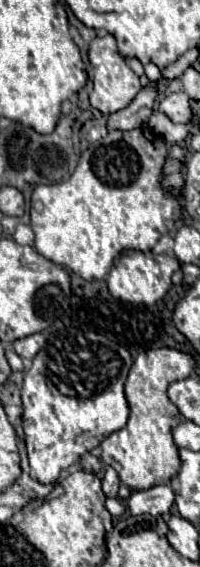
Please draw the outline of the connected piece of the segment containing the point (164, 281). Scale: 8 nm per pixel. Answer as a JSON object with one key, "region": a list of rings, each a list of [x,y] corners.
{"region":[[[122,251],[116,259],[114,259],[114,267],[108,275],[108,289],[110,295],[114,299],[120,301],[128,301],[128,303],[144,303],[144,305],[152,305],[158,299],[162,299],[172,281],[172,273],[180,267],[178,259],[172,255],[154,255],[154,253],[142,253],[142,251]]]}

